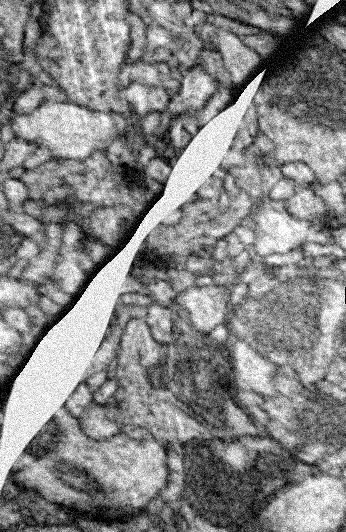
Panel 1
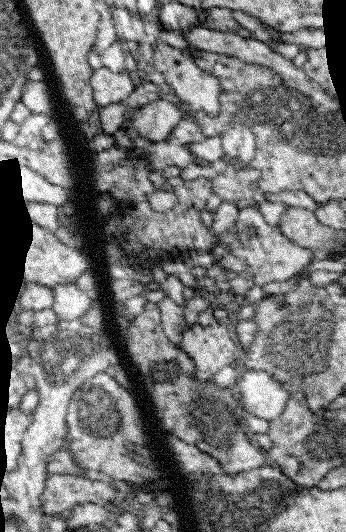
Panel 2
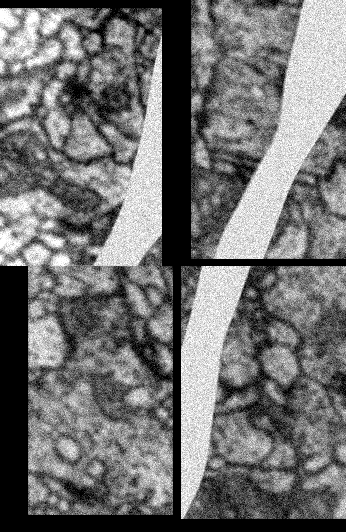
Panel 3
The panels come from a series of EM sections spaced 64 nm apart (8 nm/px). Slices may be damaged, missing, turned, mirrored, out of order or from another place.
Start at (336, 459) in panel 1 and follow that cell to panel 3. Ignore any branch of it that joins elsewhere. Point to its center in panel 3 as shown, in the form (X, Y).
(345, 455)

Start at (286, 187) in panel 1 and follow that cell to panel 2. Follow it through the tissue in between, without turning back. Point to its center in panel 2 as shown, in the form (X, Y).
(273, 212)

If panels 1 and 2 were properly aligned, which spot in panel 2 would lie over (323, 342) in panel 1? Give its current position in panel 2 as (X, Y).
(332, 366)

